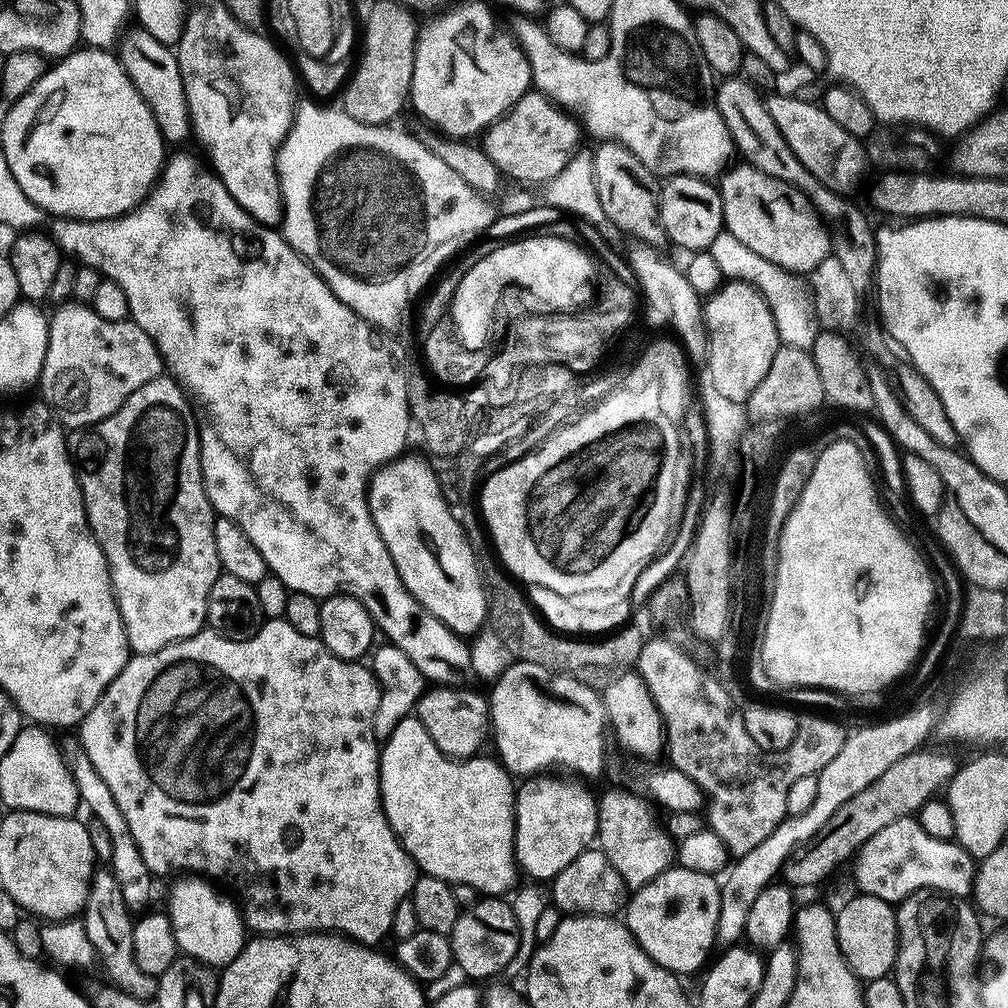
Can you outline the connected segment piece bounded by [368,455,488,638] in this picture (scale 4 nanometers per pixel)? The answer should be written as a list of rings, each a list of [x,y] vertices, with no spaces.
[[[407,456],[385,464],[372,476],[368,486],[372,521],[412,597],[457,636],[472,638],[488,619],[472,547],[453,505],[442,494],[439,475],[426,461]]]

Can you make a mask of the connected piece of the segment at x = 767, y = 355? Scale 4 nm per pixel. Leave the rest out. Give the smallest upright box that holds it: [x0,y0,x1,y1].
[703,279,782,405]

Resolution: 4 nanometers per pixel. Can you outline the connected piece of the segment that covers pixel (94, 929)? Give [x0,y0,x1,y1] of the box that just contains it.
[82,870,157,1001]

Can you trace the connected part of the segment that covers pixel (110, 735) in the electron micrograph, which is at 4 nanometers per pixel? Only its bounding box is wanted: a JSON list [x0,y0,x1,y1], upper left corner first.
[78,618,418,946]

